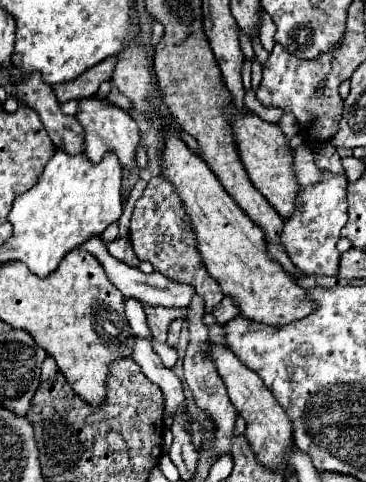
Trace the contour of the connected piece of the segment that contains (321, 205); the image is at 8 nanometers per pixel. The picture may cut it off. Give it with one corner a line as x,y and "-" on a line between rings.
324,173
324,181
312,187
302,187
296,203
296,211
284,223
282,243
286,247
288,257
296,265
296,269
304,275
338,275
340,251
336,243
340,239
340,229
348,221
346,211
346,175

